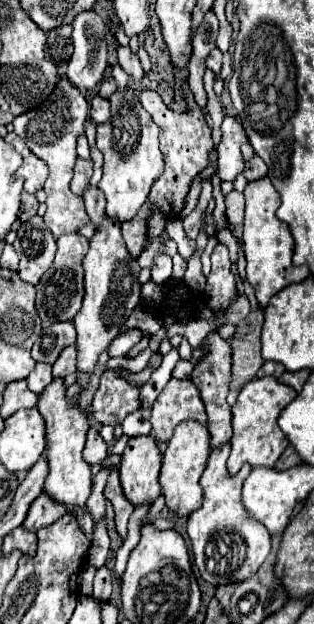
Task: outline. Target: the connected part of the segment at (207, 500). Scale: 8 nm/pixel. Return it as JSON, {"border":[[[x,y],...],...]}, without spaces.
{"border":[[[222,446],[218,450],[212,450],[206,470],[202,472],[200,486],[204,490],[204,502],[202,508],[190,514],[188,518],[188,536],[192,540],[192,552],[194,552],[194,564],[200,570],[200,576],[212,584],[212,586],[226,586],[234,582],[244,582],[252,578],[258,568],[264,564],[272,550],[272,536],[260,522],[254,522],[242,502],[240,492],[242,484],[250,474],[250,466],[242,466],[240,474],[234,478],[228,476],[226,460],[230,454],[230,446]]]}

